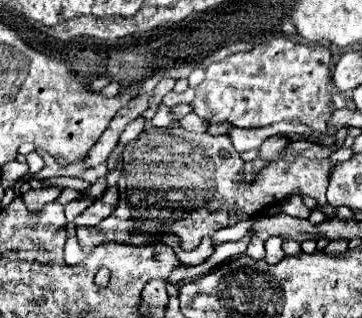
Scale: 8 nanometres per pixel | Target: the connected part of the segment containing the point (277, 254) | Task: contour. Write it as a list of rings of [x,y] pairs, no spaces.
[[[273,236],[273,238],[269,238],[269,240],[265,242],[265,252],[267,252],[267,254],[265,254],[265,260],[267,260],[269,264],[277,264],[277,262],[285,256],[281,244],[283,244],[283,240],[277,238],[277,236]]]

